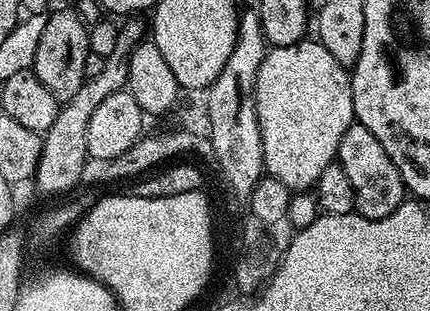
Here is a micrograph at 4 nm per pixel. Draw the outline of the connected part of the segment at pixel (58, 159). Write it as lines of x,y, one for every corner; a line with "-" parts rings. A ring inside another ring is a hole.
132,17
119,24
118,41
114,44
114,53
105,58
104,71
98,73
98,77
85,79
78,93
74,93
74,97
61,106
58,117
54,117
54,125
43,132
40,160
34,176
34,184
42,194
63,196
63,191
71,192
77,186
75,183
85,178
85,163
90,158
86,145
86,129
90,129
90,117
94,109
98,109
98,105
110,97
110,93
118,93
127,88
130,57
146,35
145,24
143,27
136,19
139,18

